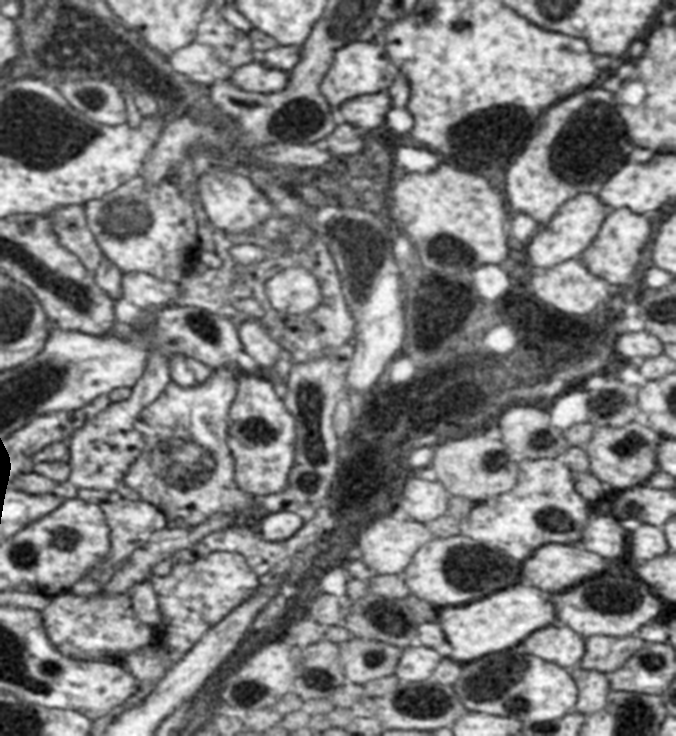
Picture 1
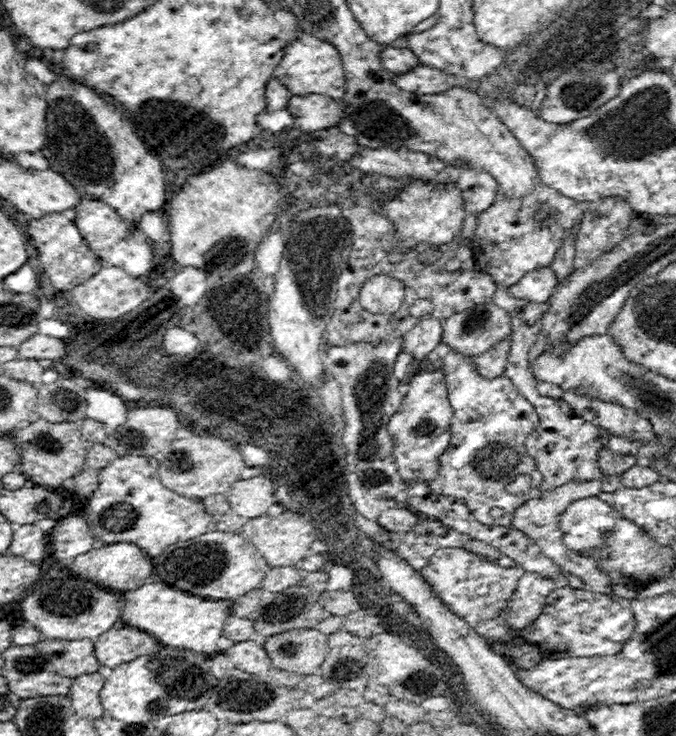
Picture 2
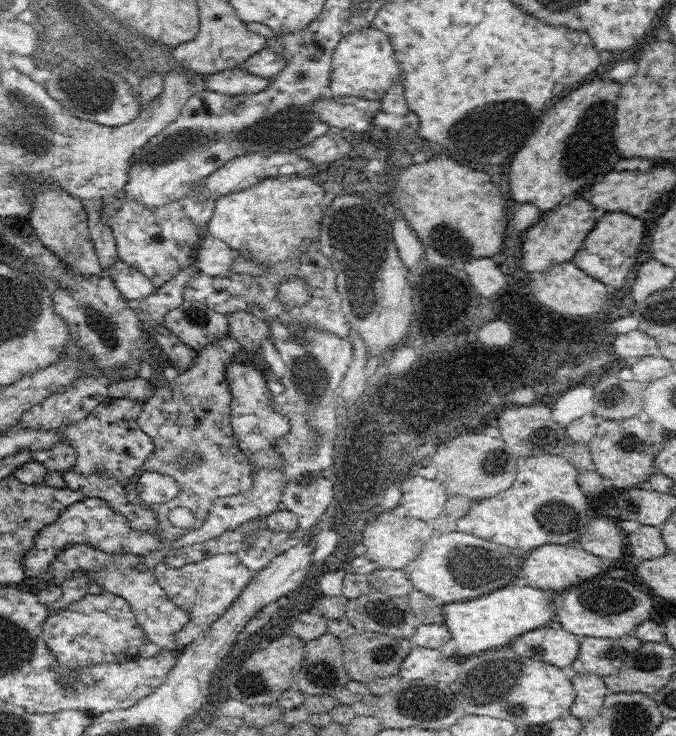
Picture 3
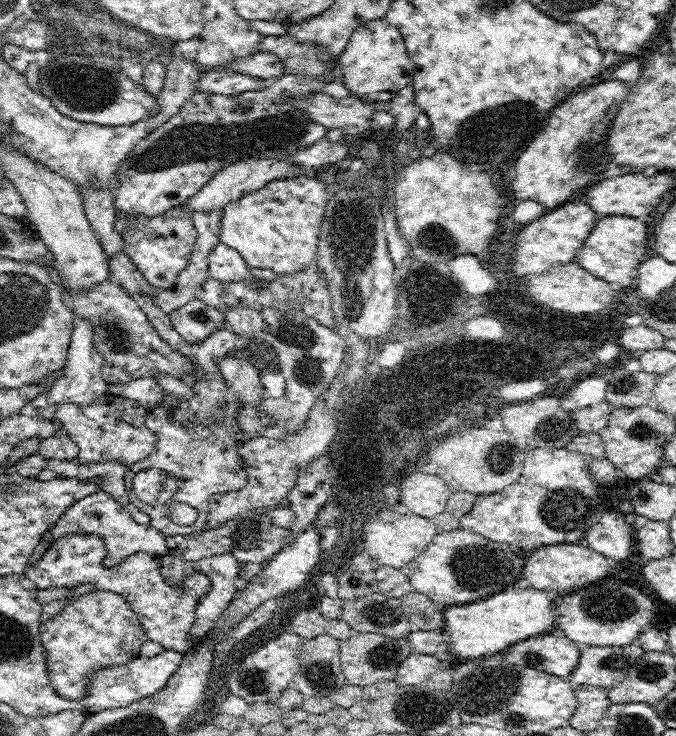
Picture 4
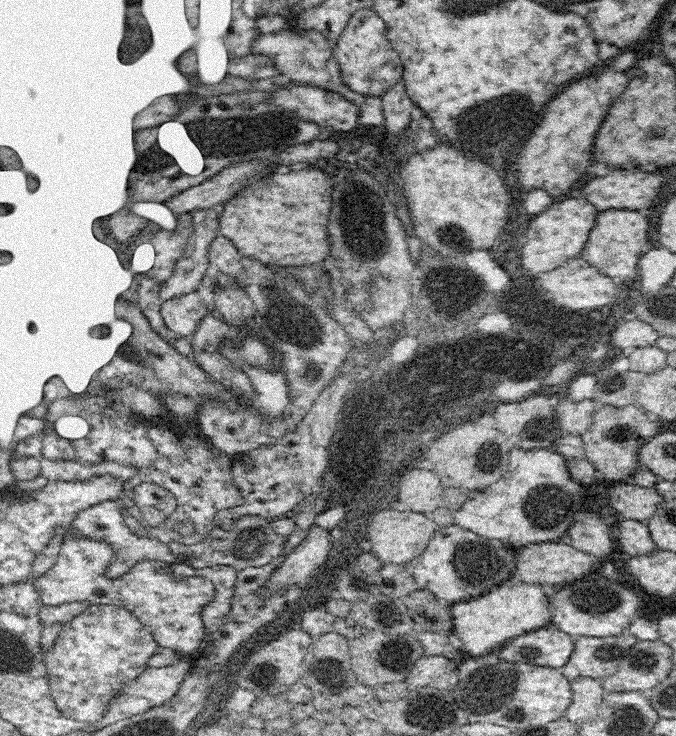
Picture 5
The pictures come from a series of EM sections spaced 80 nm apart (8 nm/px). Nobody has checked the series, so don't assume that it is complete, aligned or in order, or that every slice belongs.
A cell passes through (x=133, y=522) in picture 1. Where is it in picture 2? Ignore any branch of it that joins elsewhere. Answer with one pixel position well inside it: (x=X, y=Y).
(x=539, y=519)

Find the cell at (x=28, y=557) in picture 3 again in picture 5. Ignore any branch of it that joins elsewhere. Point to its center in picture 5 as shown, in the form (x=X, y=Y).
(x=106, y=523)

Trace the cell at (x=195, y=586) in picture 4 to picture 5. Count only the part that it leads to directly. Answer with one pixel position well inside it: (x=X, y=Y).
(x=170, y=606)

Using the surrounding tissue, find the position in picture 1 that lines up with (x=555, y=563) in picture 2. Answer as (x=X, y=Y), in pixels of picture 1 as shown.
(x=119, y=567)

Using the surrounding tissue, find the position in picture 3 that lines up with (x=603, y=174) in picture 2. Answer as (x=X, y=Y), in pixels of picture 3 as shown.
(x=68, y=176)

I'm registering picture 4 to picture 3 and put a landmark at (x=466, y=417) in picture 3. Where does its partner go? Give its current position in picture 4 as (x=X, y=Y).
(x=466, y=412)

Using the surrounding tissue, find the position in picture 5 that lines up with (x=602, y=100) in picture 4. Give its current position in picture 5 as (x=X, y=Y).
(x=597, y=95)

